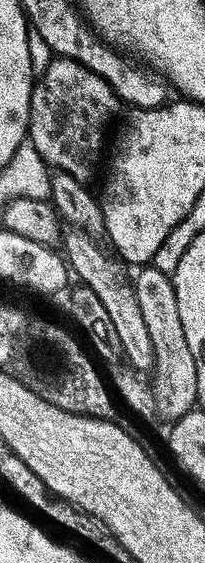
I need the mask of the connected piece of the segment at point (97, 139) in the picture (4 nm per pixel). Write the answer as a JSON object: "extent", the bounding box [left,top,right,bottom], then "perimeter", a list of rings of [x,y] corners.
{"extent":[28,57,120,183],"perimeter":[[[51,57],[48,68],[37,75],[30,97],[28,139],[43,161],[54,170],[68,172],[76,180],[89,183],[98,170],[106,134],[102,129],[118,114],[120,99],[96,72],[71,58]]]}

